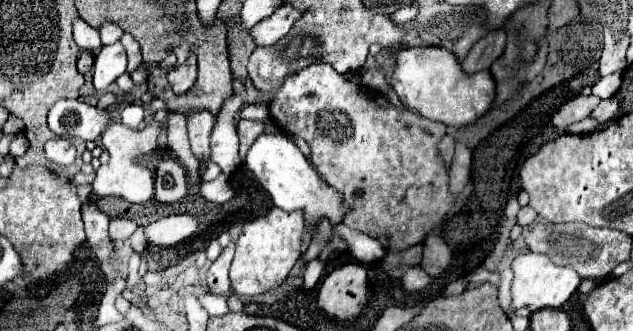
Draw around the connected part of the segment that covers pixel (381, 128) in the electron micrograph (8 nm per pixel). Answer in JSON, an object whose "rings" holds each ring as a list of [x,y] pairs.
{"rings":[[[317,62],[297,74],[289,74],[277,90],[259,92],[255,104],[269,110],[271,122],[281,132],[299,136],[309,144],[311,164],[331,188],[343,194],[343,202],[349,208],[343,216],[343,224],[379,240],[385,252],[401,252],[419,244],[453,206],[455,198],[449,192],[449,178],[443,170],[443,160],[437,154],[437,144],[447,134],[445,124],[425,120],[417,114],[401,114],[381,92],[377,98],[377,92],[345,80],[333,66]]]}

